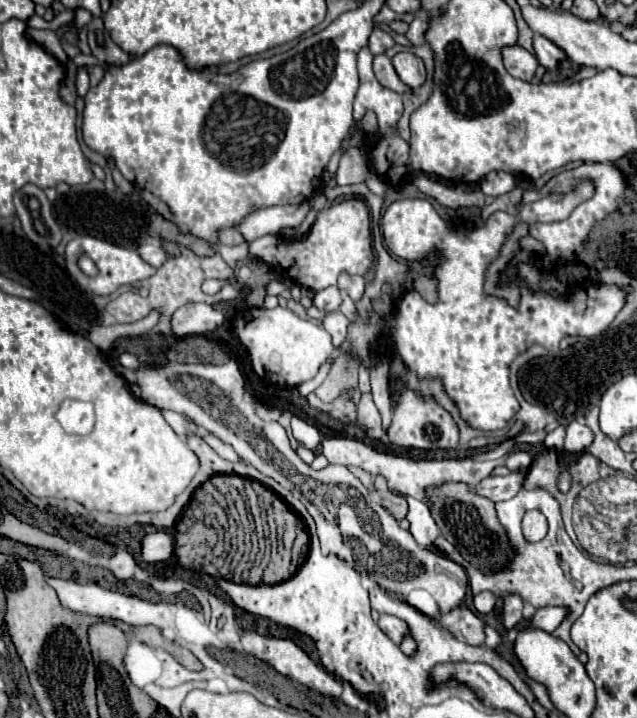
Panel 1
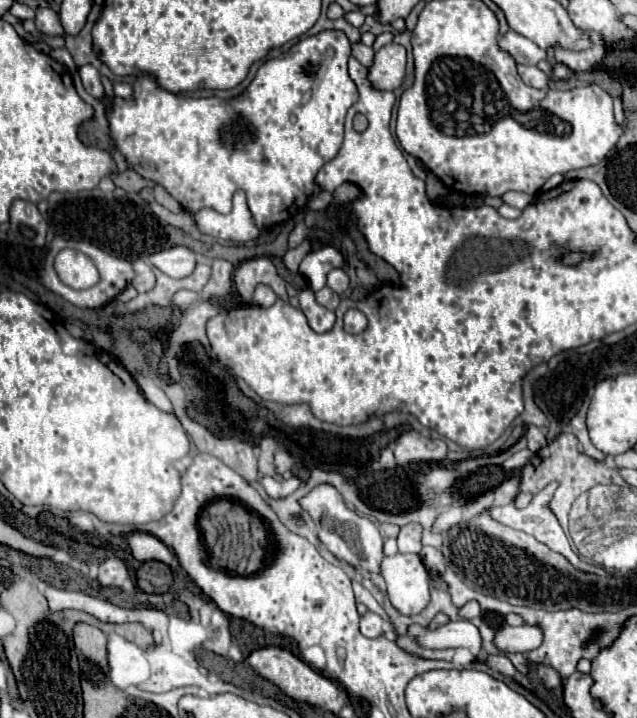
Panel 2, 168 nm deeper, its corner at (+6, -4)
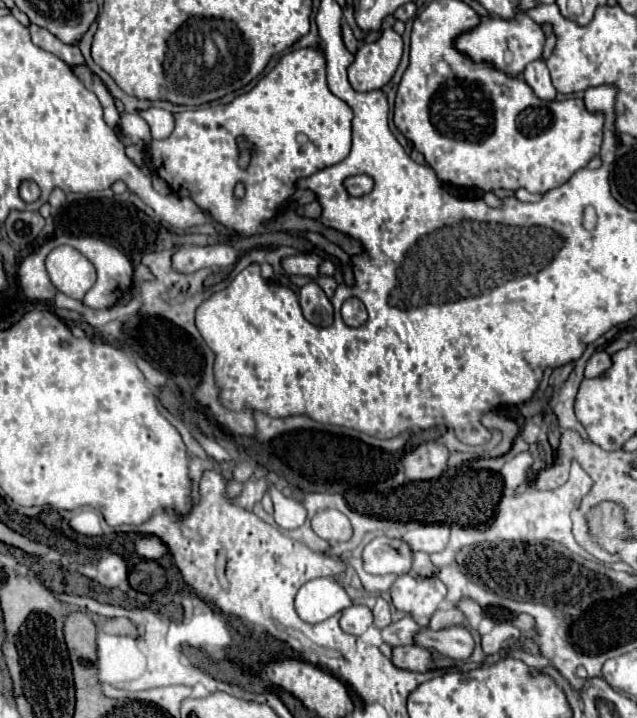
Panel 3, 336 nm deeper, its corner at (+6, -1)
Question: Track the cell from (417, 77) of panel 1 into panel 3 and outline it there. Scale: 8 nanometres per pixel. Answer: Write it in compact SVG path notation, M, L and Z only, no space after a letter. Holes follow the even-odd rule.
M385 29L383 35L375 43L363 43L355 55L355 63L349 67L349 83L355 91L373 91L385 87L393 73L397 71L397 65L403 55L403 41L401 35L397 35L393 29Z

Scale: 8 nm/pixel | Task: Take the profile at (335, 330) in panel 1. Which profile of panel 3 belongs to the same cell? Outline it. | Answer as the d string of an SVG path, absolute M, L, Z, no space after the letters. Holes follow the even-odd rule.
M315 281L301 287L299 303L303 309L303 317L309 323L313 323L317 327L329 327L333 323L333 305Z

